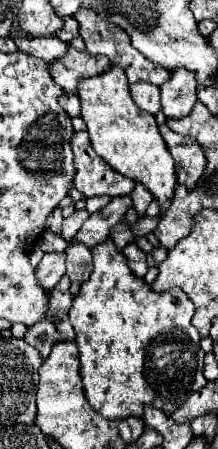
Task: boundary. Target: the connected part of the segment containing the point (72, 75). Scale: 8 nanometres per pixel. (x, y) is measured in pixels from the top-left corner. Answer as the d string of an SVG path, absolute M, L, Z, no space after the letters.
M67 49L67 57L59 57L61 61L53 61L51 77L63 91L77 91L79 79L93 77L109 69L107 57L91 57L85 51Z

